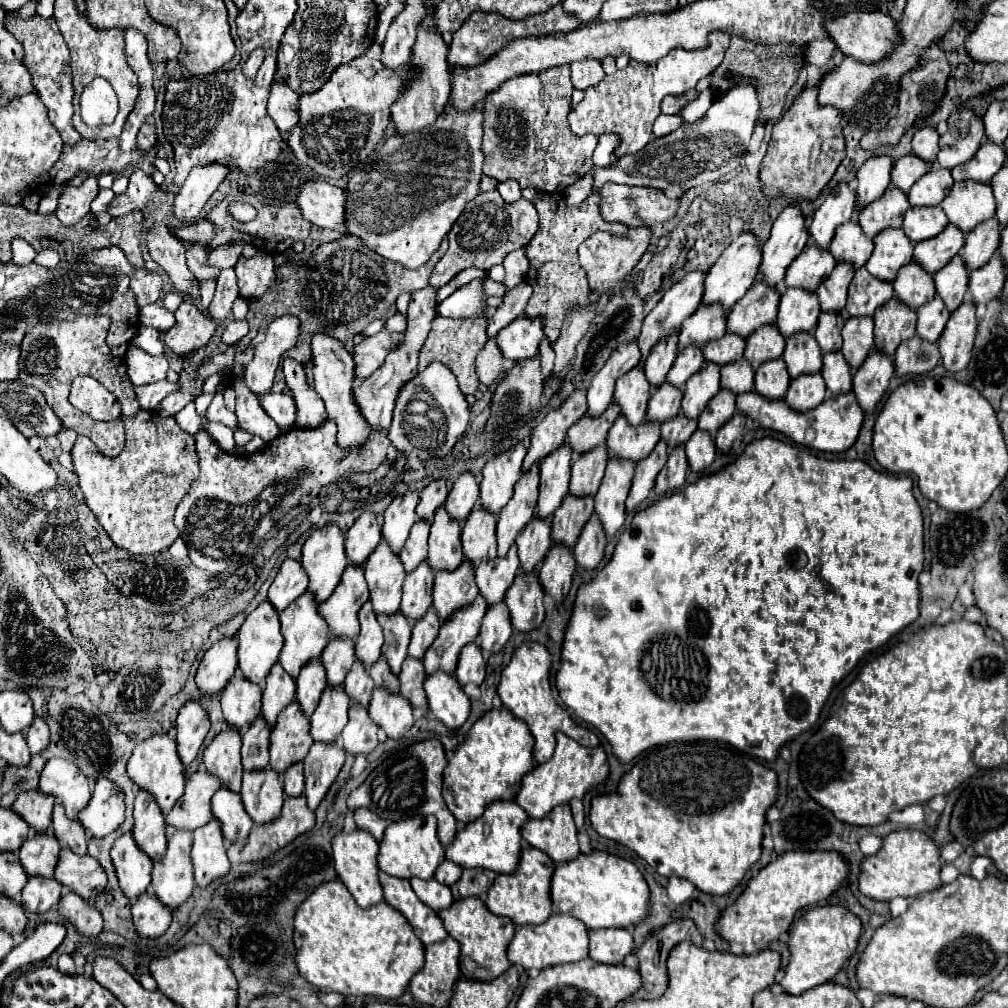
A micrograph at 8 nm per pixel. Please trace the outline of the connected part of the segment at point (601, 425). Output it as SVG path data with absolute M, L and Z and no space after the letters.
M612 402L604 414L600 414L600 416L584 414L584 418L580 418L574 426L570 426L568 444L574 448L574 454L582 454L586 448L604 444L606 434L610 430L614 418L618 416L618 412L620 412L620 406L616 402Z

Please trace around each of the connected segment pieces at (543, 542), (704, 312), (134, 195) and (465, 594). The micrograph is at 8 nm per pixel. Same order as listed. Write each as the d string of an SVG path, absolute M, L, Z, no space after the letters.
M534 516L532 522L528 522L518 534L516 544L518 544L520 568L526 572L532 572L536 564L546 556L548 546L552 544L550 522L546 518Z
M720 302L700 304L698 310L682 322L678 350L684 350L688 344L704 346L710 340L722 338L726 332L726 312Z
M134 170L130 174L130 182L128 182L128 190L120 196L116 196L110 204L108 204L108 214L110 216L122 216L126 212L138 210L142 208L150 198L158 196L160 188L152 182L152 178L148 174L144 174L142 170Z
M464 558L456 570L440 570L434 578L434 608L440 620L448 618L452 610L470 604L478 594L474 582L474 564Z

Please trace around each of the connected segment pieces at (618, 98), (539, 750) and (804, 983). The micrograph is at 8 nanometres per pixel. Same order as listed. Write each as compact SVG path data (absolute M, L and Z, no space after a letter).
M712 32L710 34L710 46L704 50L684 50L674 48L670 50L662 60L656 64L640 64L630 62L624 70L616 70L612 76L604 76L598 84L586 88L586 96L580 104L576 104L568 114L568 124L574 136L586 136L586 134L604 134L614 132L622 138L622 144L614 152L614 160L622 154L636 154L646 146L654 134L652 124L656 116L660 114L660 102L668 94L684 94L696 86L696 82L708 74L712 74L730 44L728 32Z
M522 642L520 646L514 648L514 654L510 658L510 664L500 672L500 682L498 682L498 696L504 704L504 708L508 708L516 718L524 720L534 736L534 762L542 764L546 762L552 752L554 752L554 734L558 730L562 730L566 736L570 736L572 740L576 740L582 746L596 746L598 738L596 734L586 734L584 728L576 726L572 722L572 718L568 716L568 712L558 706L558 702L552 696L552 686L550 686L550 652L546 650L546 646L542 646L540 642Z
M818 906L804 912L798 920L790 924L788 930L788 950L790 960L784 968L778 984L786 994L798 996L814 986L828 982L852 956L862 932L860 918L842 906Z

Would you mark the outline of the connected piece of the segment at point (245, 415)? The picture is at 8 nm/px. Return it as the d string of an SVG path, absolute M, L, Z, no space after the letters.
M244 376L234 378L232 390L236 392L236 422L240 430L246 430L254 436L260 436L264 442L276 438L280 434L278 424L258 406L258 396L244 384Z

